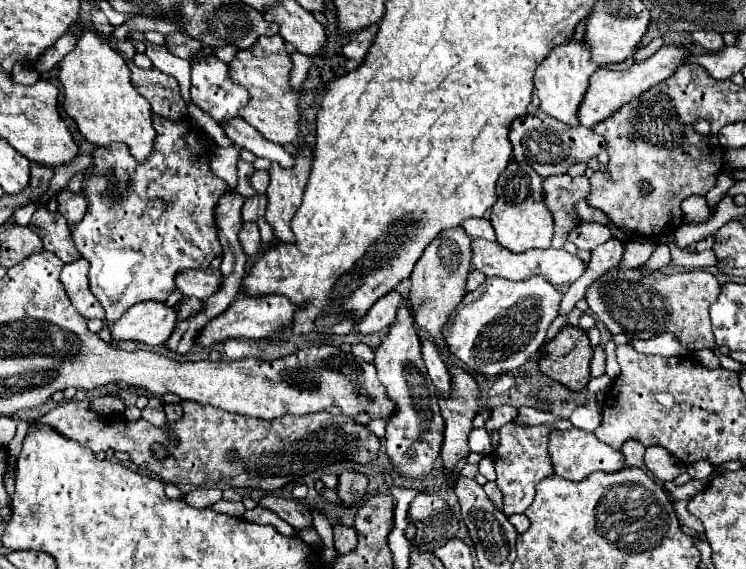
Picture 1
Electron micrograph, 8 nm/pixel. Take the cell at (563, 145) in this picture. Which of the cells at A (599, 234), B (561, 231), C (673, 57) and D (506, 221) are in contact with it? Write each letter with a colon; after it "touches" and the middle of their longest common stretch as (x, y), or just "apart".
A: apart
B: touches (554, 174)
C: touches (585, 126)
D: touches (529, 166)

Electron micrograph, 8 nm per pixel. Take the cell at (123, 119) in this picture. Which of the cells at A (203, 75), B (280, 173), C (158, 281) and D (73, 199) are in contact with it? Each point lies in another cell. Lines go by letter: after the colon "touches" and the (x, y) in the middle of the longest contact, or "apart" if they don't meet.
A: apart
B: apart
C: touches (129, 147)
D: apart

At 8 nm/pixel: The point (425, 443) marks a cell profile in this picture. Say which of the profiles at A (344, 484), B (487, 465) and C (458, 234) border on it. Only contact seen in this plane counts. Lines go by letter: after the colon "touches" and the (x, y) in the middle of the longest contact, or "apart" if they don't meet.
A: apart
B: apart
C: touches (413, 309)

